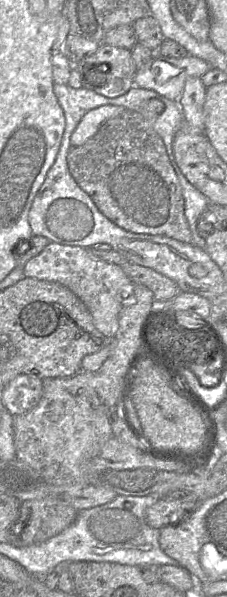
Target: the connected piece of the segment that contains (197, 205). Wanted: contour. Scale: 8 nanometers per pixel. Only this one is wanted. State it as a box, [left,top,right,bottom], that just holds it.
[172,158,210,250]

